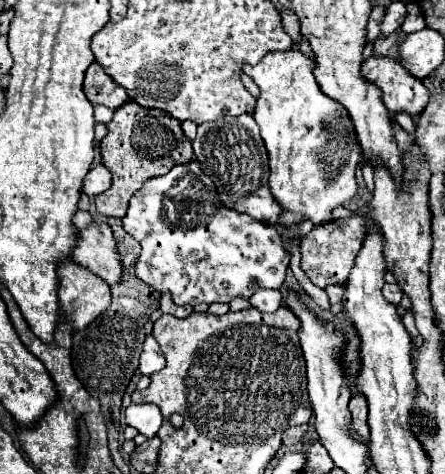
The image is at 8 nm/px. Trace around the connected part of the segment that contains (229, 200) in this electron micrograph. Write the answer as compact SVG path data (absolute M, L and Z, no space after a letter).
M252 115L242 117L224 117L214 123L202 123L198 127L198 137L192 143L194 147L194 161L200 163L200 169L204 175L218 179L216 191L220 195L220 201L238 213L248 213L258 221L270 223L270 225L282 225L282 245L288 255L292 255L292 241L300 239L300 227L296 223L284 225L280 223L280 215L284 209L278 205L278 201L272 197L268 187L268 153L264 147L264 141L258 133L258 125Z

